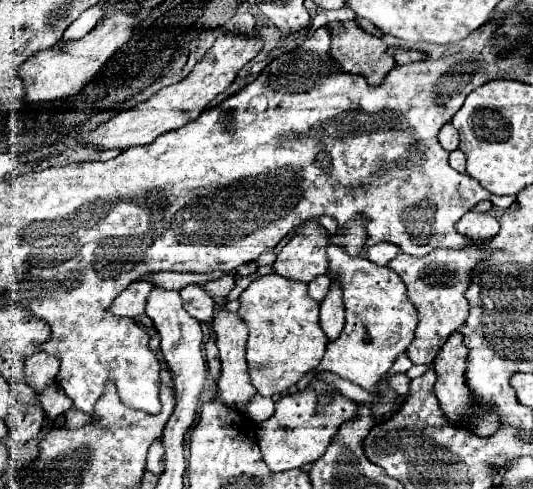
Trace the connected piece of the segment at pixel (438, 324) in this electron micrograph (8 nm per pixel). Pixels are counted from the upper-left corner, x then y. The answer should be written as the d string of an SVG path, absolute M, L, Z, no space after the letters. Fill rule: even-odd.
M479 246L467 248L435 248L423 258L409 254L397 254L389 266L401 276L407 286L407 296L419 312L419 324L415 330L415 340L407 348L407 356L413 364L431 364L441 346L447 342L449 334L459 330L469 316L469 302L465 292L469 290L473 268L489 256Z

